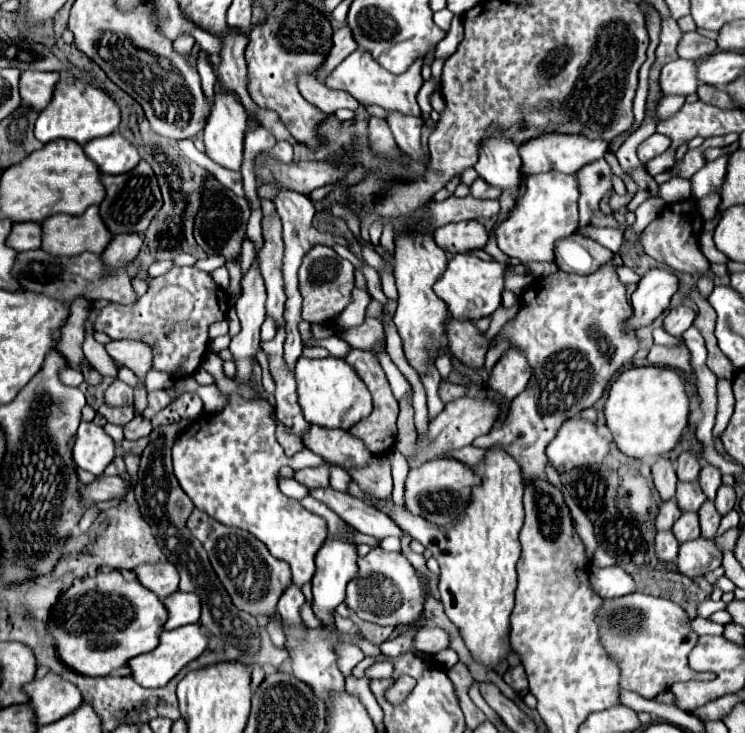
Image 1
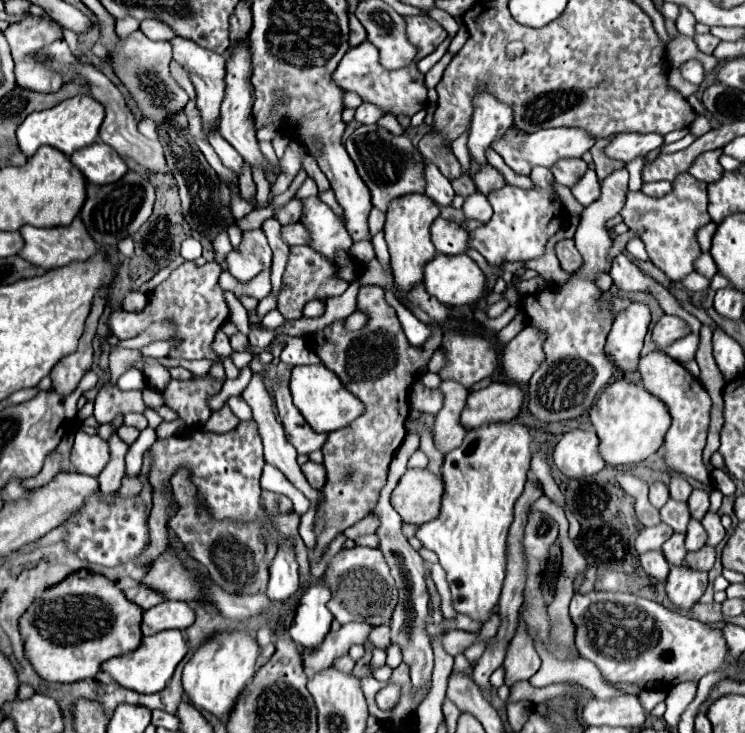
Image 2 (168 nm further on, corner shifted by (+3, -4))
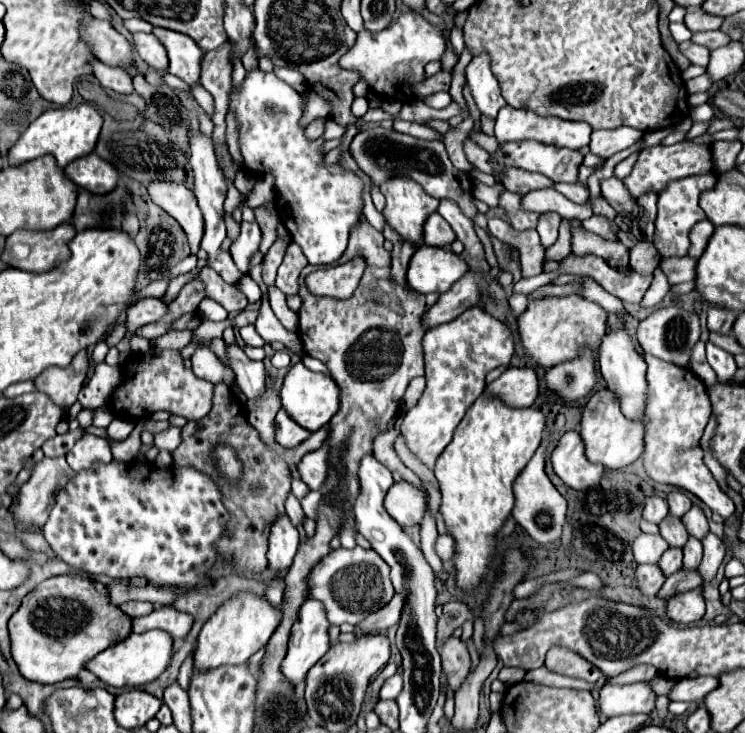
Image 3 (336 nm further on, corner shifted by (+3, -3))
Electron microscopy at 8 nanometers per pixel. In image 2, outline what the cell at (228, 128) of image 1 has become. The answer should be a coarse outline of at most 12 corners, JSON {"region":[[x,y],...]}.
{"region":[[174,38],[174,60],[190,72],[202,130],[218,128],[226,58]]}

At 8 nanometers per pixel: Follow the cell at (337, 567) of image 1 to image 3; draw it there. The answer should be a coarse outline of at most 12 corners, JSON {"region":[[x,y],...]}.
{"region":[[306,599],[280,665],[292,687],[328,651],[322,603]]}

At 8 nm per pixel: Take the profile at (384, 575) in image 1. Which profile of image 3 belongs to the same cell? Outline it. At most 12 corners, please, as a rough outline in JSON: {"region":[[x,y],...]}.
{"region":[[340,547],[308,573],[332,625],[356,625],[392,599],[376,551]]}

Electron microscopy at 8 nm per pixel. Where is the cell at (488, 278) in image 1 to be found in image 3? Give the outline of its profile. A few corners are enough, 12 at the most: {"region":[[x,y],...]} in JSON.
{"region":[[420,245],[406,283],[446,293],[466,271],[448,247]]}

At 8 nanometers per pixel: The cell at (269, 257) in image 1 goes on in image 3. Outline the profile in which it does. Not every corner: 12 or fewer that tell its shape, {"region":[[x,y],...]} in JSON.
{"region":[[250,275],[238,287],[250,303],[260,301],[260,287]]}

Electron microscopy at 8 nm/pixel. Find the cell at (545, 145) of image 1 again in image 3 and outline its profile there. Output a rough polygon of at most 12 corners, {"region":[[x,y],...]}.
{"region":[[502,107],[494,135],[500,143],[534,139],[580,149],[592,127]]}

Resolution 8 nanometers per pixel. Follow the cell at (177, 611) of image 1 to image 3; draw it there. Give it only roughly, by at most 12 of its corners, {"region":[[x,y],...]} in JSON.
{"region":[[158,607],[146,617],[132,619],[132,631],[168,631],[182,639],[192,627],[188,613]]}

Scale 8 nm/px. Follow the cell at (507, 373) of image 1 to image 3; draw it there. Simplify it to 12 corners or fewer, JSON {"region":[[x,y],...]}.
{"region":[[578,295],[528,301],[518,331],[540,367],[598,353],[608,315]]}

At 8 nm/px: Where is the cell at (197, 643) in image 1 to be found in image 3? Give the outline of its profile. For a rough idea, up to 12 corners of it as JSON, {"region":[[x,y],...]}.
{"region":[[166,631],[130,633],[86,663],[112,687],[154,681],[172,657]]}

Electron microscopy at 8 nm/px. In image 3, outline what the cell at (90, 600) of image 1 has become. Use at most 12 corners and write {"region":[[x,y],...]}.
{"region":[[82,575],[46,579],[10,617],[28,681],[76,677],[132,619]]}

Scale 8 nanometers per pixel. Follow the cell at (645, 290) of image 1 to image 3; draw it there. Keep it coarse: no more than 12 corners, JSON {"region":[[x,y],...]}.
{"region":[[628,333],[600,345],[600,371],[628,419],[646,409],[646,363]]}

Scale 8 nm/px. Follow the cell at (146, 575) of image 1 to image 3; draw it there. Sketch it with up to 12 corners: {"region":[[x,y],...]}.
{"region":[[140,601],[120,607],[126,615],[142,617],[152,613],[152,603]]}

